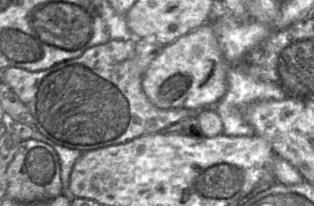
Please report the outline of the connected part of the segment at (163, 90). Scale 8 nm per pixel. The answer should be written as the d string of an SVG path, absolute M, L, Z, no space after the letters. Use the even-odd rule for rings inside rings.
M207 22L163 47L143 75L142 89L158 108L202 110L214 107L226 93L229 68L230 64L220 48L213 23Z

